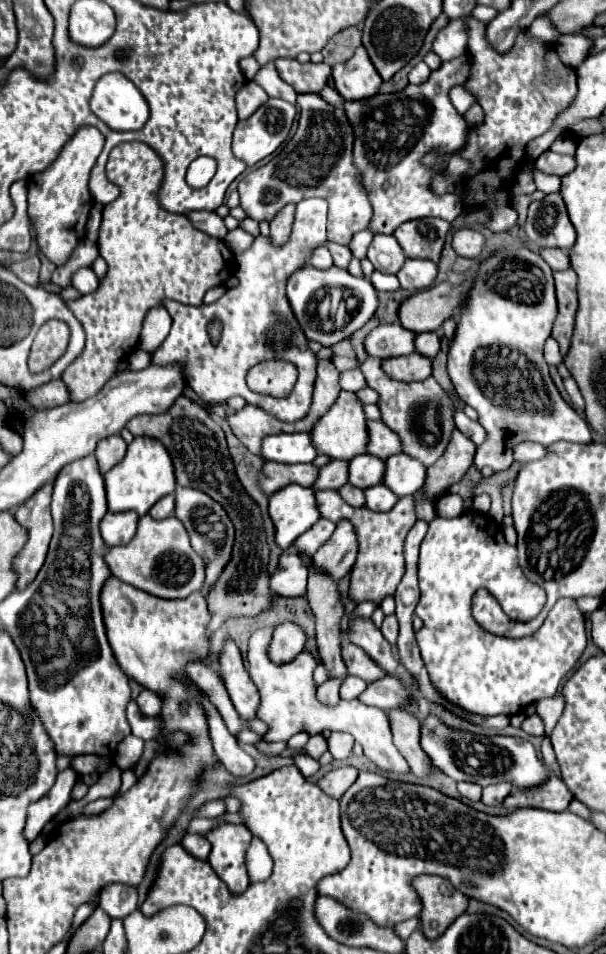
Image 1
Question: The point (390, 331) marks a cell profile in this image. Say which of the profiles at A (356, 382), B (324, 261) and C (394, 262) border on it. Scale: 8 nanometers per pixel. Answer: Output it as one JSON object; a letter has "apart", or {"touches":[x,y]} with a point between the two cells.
{"A":"apart","B":"apart","C":"apart"}

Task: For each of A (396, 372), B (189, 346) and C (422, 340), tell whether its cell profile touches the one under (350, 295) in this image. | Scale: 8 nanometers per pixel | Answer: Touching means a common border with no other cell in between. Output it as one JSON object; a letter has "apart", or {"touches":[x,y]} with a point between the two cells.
{"A":"apart","B":{"touches":[291,306]},"C":"apart"}

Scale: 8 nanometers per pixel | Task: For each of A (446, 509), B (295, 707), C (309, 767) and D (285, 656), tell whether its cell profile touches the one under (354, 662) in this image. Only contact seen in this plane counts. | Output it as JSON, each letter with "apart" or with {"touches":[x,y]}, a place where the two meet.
{"A":"apart","B":"apart","C":"apart","D":"apart"}

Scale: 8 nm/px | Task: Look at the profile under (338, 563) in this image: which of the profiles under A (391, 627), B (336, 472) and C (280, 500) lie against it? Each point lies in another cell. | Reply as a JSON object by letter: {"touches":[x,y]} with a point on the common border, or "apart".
{"A":"apart","B":"apart","C":"apart"}

